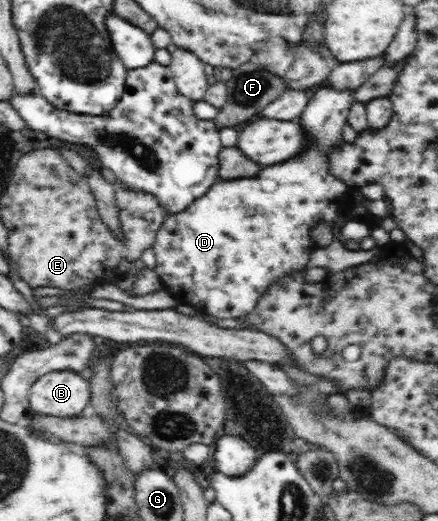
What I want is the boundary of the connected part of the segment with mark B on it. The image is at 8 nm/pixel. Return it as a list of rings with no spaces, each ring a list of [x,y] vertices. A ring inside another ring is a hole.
[[[49,372],[31,385],[29,400],[41,415],[75,419],[90,402],[89,386],[85,374]]]

